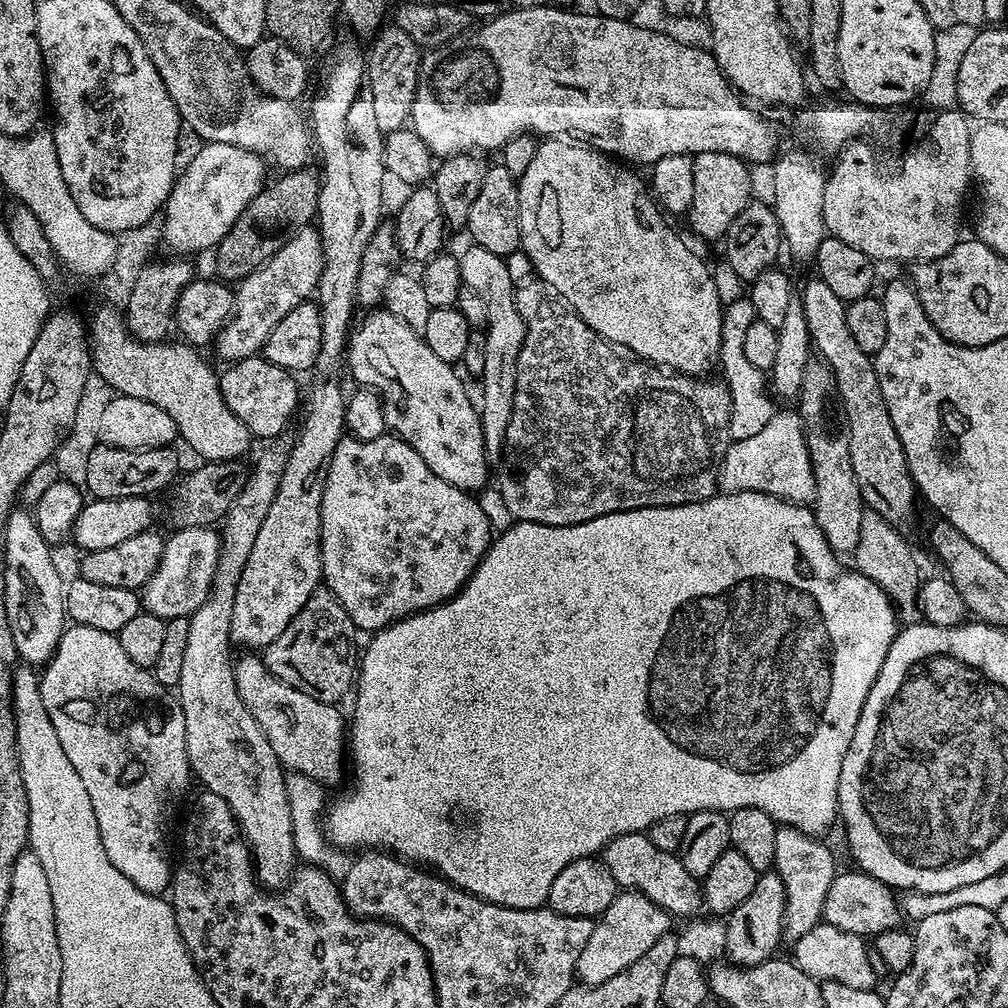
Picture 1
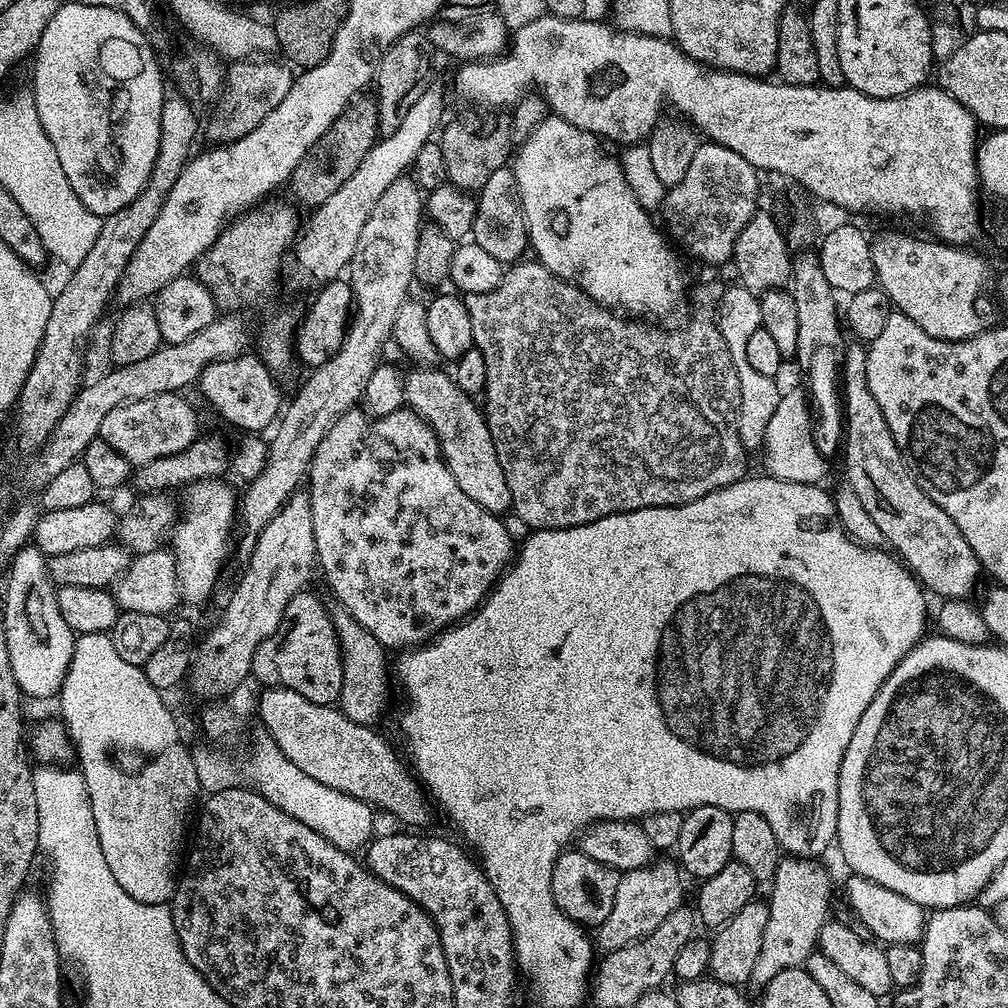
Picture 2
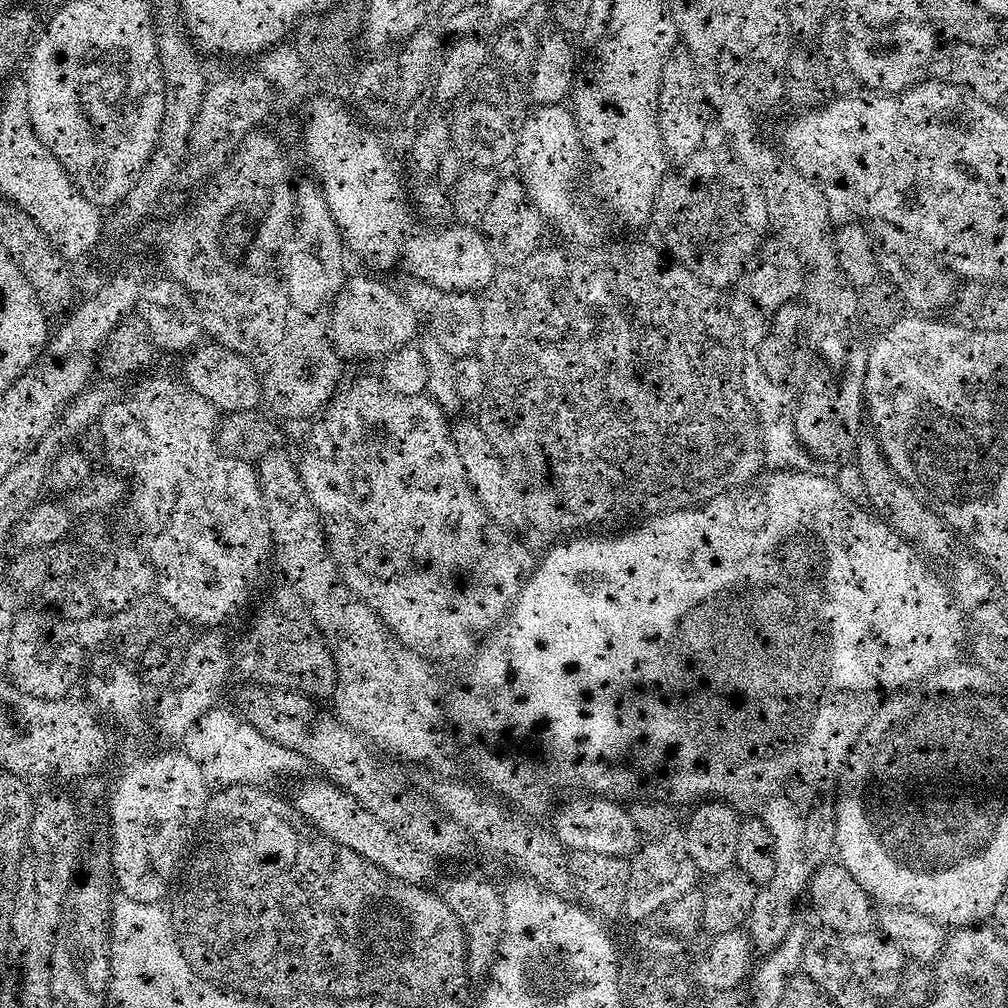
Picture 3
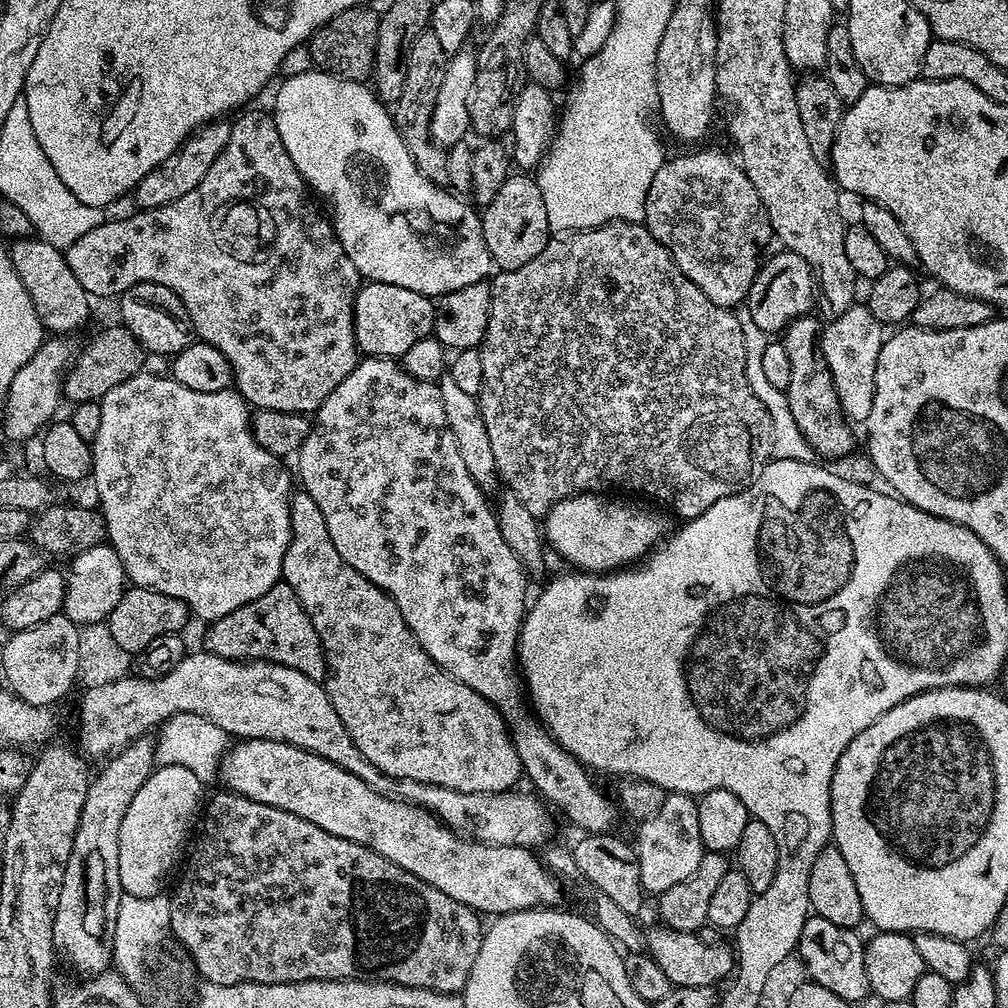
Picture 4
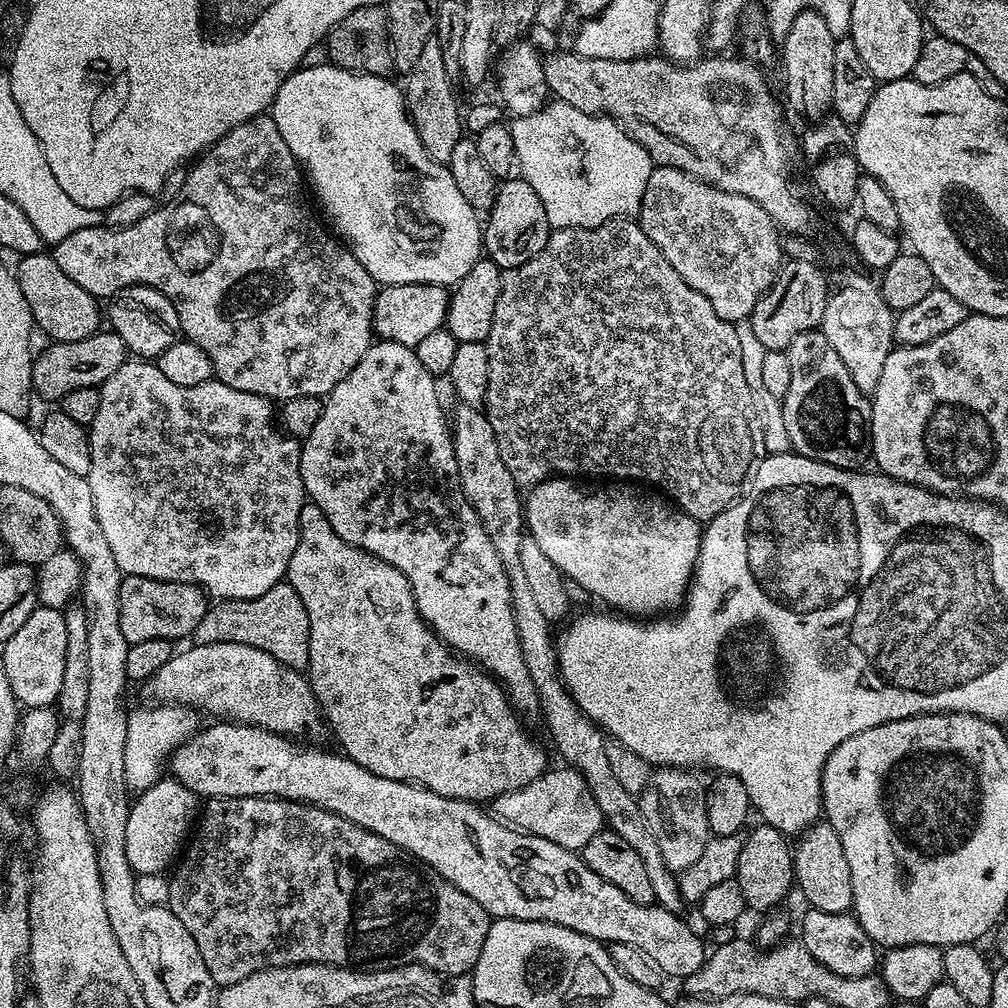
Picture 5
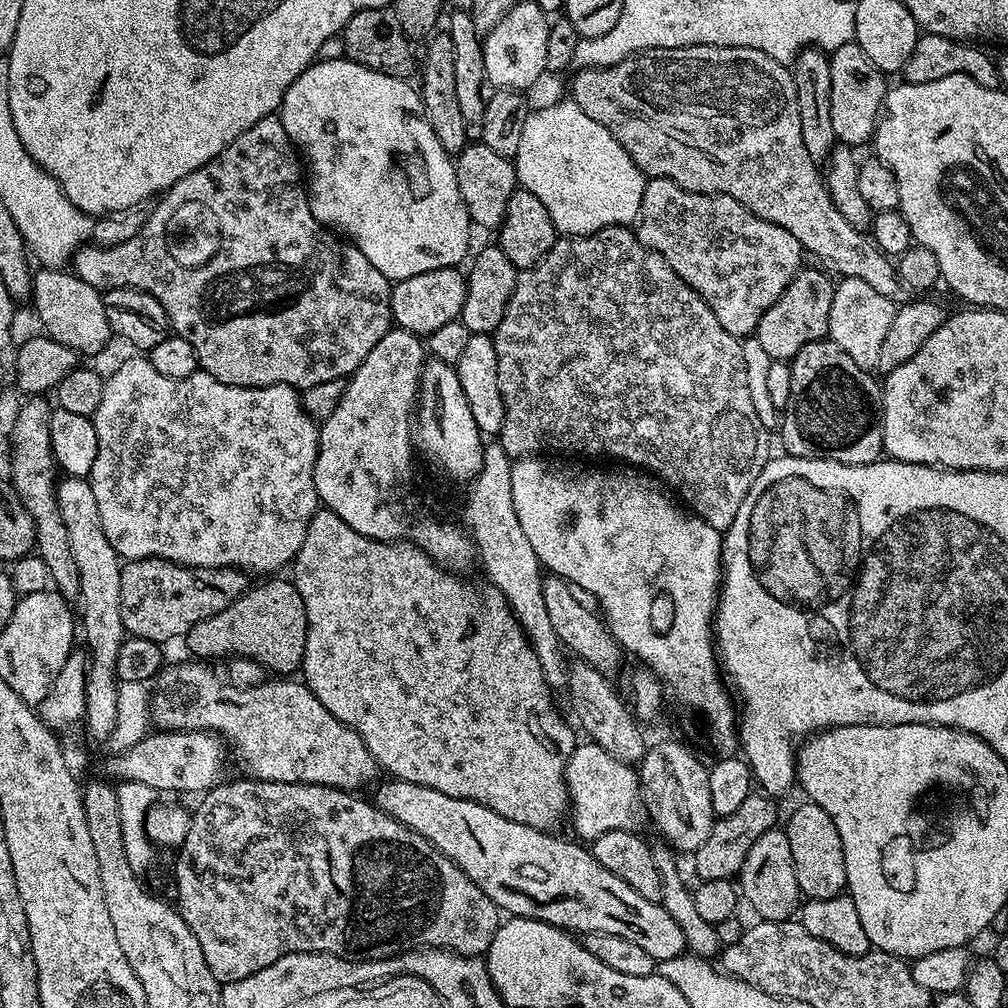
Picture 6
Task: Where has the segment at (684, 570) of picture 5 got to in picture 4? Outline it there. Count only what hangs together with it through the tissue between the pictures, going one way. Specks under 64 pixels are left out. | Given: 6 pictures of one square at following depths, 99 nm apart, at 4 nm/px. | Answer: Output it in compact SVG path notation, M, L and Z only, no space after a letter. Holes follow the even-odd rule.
M595 492L565 496L563 500L557 500L543 517L542 531L551 551L553 548L558 555L565 556L573 569L601 574L614 572L643 560L665 539L669 531L668 520L655 503L640 498L608 499L612 498Z

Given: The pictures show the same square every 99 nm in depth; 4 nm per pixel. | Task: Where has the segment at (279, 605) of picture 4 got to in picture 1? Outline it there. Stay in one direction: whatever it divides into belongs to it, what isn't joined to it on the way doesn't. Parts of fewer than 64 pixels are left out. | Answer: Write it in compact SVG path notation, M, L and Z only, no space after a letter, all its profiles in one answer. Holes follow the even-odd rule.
M321 586L298 610L290 625L262 652L264 664L270 672L295 690L320 702L339 705L344 695L351 693L358 676L358 648L356 652L356 623L346 614L342 602L329 588Z

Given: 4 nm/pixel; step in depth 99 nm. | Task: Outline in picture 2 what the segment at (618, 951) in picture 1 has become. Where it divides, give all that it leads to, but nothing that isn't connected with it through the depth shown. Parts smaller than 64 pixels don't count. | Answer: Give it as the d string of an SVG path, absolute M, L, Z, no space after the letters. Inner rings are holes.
M657 859L646 868L630 870L621 875L618 891L614 894L614 910L610 918L598 926L600 944L605 953L627 948L650 935L674 909L681 907L684 888L680 885L682 872L675 863Z

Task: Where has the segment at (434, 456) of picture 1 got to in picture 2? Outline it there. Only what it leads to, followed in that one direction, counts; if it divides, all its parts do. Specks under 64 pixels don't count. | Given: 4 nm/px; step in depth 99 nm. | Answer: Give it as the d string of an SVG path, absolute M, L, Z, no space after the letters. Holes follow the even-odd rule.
M416 366L413 369L404 382L407 407L421 416L440 439L440 449L450 474L454 474L454 482L458 482L458 487L486 511L507 513L512 507L510 486L506 474L502 474L502 462L498 462L498 450L494 450L494 438L481 405L467 396L449 373L447 376L439 372L439 367Z

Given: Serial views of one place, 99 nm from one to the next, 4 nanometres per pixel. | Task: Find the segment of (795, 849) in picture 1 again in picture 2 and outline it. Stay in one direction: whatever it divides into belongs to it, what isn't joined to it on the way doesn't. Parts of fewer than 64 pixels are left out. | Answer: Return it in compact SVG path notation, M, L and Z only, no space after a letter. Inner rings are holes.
M785 855L776 875L770 881L772 897L767 897L768 921L766 935L762 938L762 950L754 962L751 987L763 990L770 978L782 974L782 970L802 968L810 954L817 951L822 926L829 923L828 907L832 904L832 880L819 859L807 860L801 856Z

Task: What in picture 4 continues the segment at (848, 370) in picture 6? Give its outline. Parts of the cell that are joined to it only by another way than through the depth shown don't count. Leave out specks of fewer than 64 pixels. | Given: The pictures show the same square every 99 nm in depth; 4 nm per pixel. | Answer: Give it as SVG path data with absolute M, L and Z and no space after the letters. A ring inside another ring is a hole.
M812 314L799 316L782 333L782 343L790 357L790 386L786 393L790 414L794 414L794 422L798 422L802 438L810 442L817 457L848 456L852 452L853 425L844 415L836 393L836 383L832 381L832 372L820 353L818 337L822 331L822 324L814 317Z

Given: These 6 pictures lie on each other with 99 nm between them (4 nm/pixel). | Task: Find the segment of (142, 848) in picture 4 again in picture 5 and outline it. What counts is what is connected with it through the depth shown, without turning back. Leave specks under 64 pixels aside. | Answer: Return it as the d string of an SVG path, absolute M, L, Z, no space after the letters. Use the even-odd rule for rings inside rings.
M175 778L167 779L150 785L137 800L135 797L134 803L128 809L124 843L126 858L133 872L141 877L152 876L155 872L162 871L168 863L171 865L181 855L189 839L190 829L198 816L197 796L189 788L179 784Z

